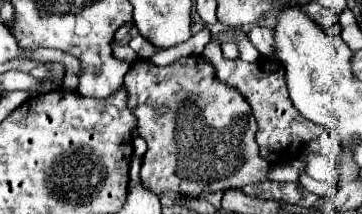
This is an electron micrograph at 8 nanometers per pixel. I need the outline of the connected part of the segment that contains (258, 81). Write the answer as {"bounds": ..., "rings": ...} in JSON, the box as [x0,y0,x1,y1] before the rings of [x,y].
{"bounds":[203,41,323,163],"rings":[[[209,41],[205,45],[203,59],[213,65],[215,77],[221,83],[237,89],[247,99],[247,103],[251,105],[255,119],[259,123],[257,143],[261,147],[261,157],[267,159],[269,163],[287,161],[291,157],[291,153],[301,153],[303,141],[311,141],[323,133],[323,129],[319,125],[313,125],[311,121],[301,117],[301,113],[289,101],[283,65],[281,65],[281,69],[271,69],[271,67],[263,65],[265,61],[255,61],[255,63],[247,63],[243,59],[227,61],[227,59],[223,59],[221,51],[215,49],[215,41]]]}

